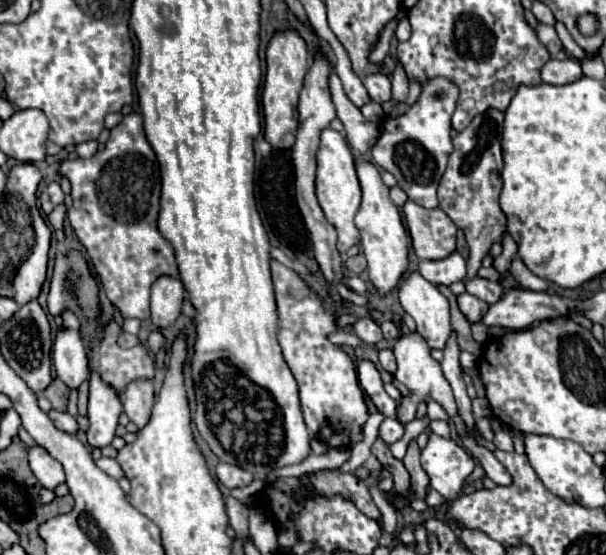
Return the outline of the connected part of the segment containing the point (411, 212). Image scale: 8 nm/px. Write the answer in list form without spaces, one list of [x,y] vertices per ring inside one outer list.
[[[408,200],[402,206],[402,212],[406,216],[406,226],[408,232],[412,236],[412,248],[416,252],[416,256],[420,260],[442,260],[446,256],[450,256],[456,250],[456,224],[448,218],[448,214],[444,210],[426,210],[422,206],[418,206],[416,202]]]

